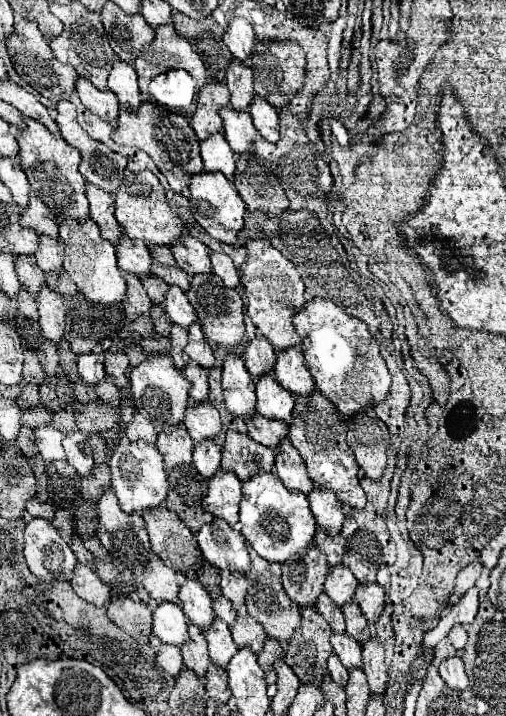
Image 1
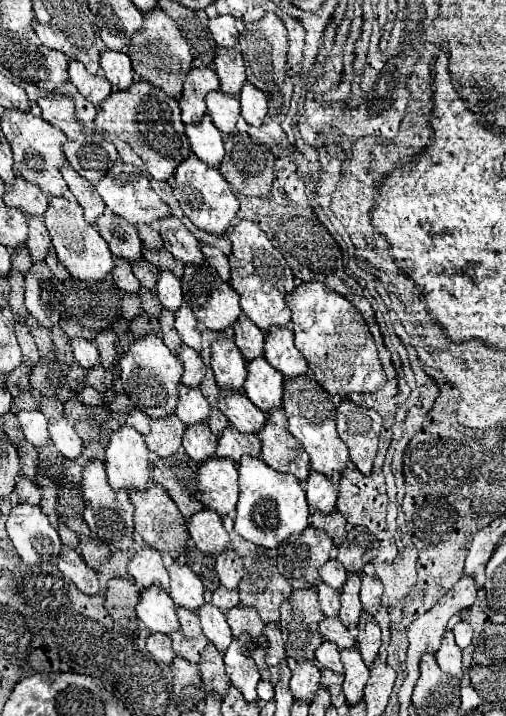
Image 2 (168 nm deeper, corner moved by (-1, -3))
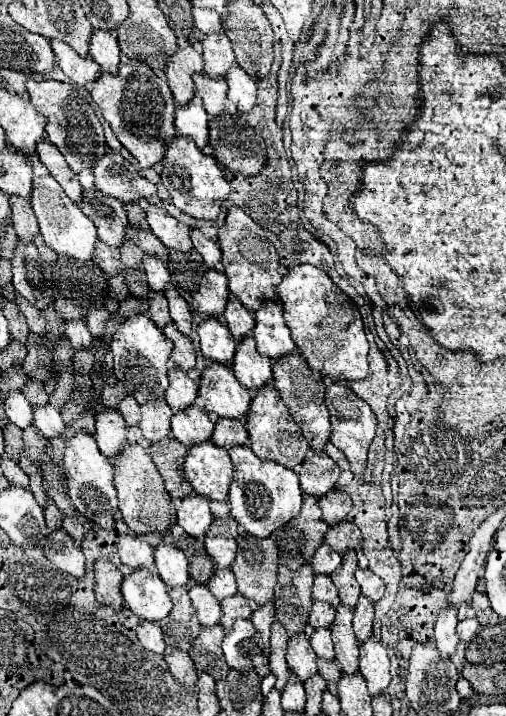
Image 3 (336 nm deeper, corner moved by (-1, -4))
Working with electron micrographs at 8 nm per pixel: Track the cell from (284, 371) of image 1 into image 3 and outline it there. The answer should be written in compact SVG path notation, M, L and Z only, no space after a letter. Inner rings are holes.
M269 300L255 312L253 338L257 342L257 352L273 360L293 352L295 344L283 320L283 308L279 302Z

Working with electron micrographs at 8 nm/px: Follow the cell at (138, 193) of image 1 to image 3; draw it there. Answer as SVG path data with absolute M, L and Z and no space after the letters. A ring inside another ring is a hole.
M107 148L105 156L93 166L95 186L103 194L127 202L137 202L139 198L151 198L157 192L157 186L145 180L131 162L127 162L119 152Z

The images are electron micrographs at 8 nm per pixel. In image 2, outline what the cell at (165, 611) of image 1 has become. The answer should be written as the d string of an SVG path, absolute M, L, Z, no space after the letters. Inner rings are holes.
M149 587L141 591L141 603L135 607L137 617L141 623L145 623L151 633L165 633L171 635L179 631L179 619L177 619L177 607L173 599L167 595L167 591L159 587Z

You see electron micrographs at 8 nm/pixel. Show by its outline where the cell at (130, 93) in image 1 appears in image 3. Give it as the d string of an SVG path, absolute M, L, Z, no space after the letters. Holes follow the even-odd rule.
M93 30L89 38L89 54L105 72L115 72L119 68L119 46L117 36L111 30Z

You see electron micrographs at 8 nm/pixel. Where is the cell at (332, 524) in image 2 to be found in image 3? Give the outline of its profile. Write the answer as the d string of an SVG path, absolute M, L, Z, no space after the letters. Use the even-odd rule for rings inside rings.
M331 490L327 496L319 498L319 508L323 510L323 520L327 524L339 524L339 520L345 520L351 510L351 498L343 490Z

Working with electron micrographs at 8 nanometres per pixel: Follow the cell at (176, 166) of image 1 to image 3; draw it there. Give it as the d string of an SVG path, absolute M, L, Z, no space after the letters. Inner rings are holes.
M123 60L115 76L101 72L99 78L89 86L89 92L103 110L103 116L117 140L137 158L141 168L149 168L163 160L163 142L175 138L175 102L163 76L157 76L139 60Z

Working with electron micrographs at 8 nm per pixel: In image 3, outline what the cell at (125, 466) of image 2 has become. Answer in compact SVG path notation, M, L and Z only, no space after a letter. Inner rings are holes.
M101 408L95 416L95 440L99 450L115 458L119 454L119 448L123 442L127 442L127 426L119 410L113 408Z

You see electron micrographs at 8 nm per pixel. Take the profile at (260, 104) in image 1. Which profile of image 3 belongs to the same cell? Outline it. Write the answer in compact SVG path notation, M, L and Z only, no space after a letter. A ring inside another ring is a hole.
M235 64L227 70L225 80L227 80L227 86L229 86L227 98L237 106L237 110L249 112L253 108L255 100L257 100L257 86L251 80L251 76Z

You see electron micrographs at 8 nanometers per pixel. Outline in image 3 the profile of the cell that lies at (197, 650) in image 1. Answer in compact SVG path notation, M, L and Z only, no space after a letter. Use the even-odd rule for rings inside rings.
M185 586L169 588L169 596L173 600L173 612L169 612L169 616L165 616L159 626L163 630L165 644L187 652L191 648L191 640L199 634L201 624L197 620L195 608L191 606Z

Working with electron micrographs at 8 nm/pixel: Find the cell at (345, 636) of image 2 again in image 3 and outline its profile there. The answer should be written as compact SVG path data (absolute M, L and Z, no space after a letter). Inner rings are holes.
M313 600L313 608L311 608L311 614L309 614L309 620L307 624L311 628L329 628L331 626L331 618L335 618L335 610L331 604L327 602L319 602L319 600Z

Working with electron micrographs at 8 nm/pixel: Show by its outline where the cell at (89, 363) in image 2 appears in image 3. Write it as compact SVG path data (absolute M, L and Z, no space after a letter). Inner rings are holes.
M69 320L65 324L65 334L75 348L87 348L93 340L93 336L91 336L91 332L83 320Z

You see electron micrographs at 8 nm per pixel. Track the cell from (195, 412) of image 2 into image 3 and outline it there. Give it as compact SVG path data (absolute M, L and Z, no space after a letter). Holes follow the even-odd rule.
M171 366L167 378L169 378L169 388L165 392L165 400L171 406L171 410L177 412L191 406L197 398L197 384L179 366Z

